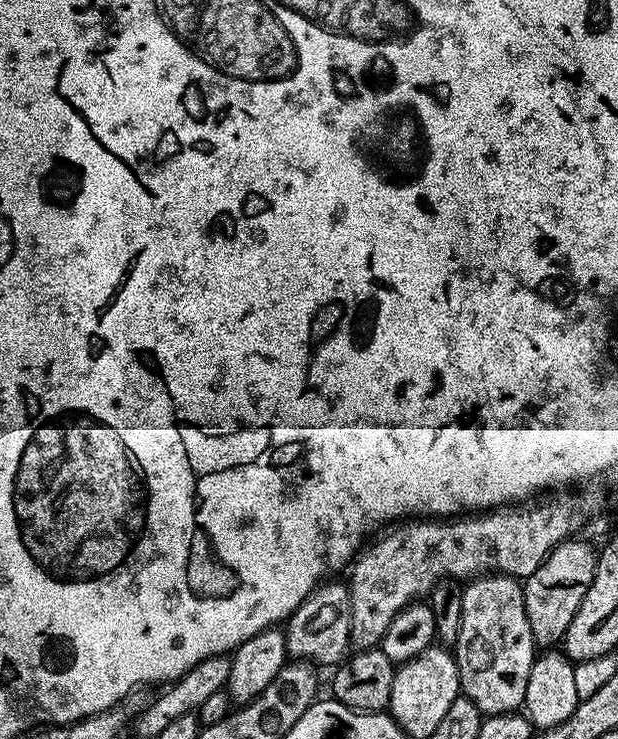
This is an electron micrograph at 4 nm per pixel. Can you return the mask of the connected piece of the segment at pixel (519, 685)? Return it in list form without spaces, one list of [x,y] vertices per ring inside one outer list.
[[[489,573],[470,580],[462,592],[462,618],[459,634],[454,645],[456,664],[459,666],[461,693],[478,706],[481,715],[500,716],[523,707],[530,670],[536,657],[536,643],[526,618],[523,585],[511,576]]]

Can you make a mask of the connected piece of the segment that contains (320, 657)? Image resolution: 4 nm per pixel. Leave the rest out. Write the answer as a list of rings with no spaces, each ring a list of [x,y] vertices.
[[[321,583],[292,611],[286,621],[284,637],[289,657],[296,662],[336,666],[349,655],[352,643],[352,598],[347,587]]]

